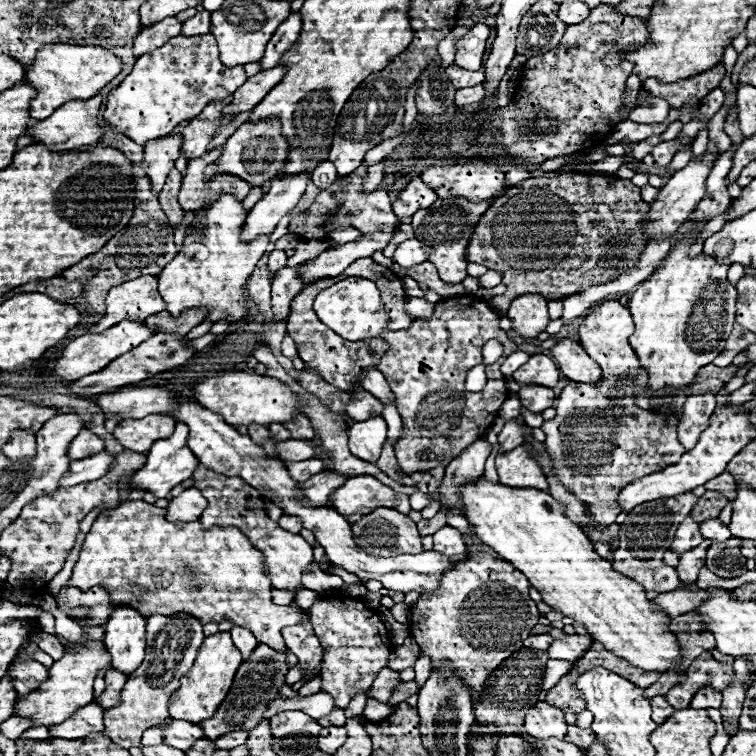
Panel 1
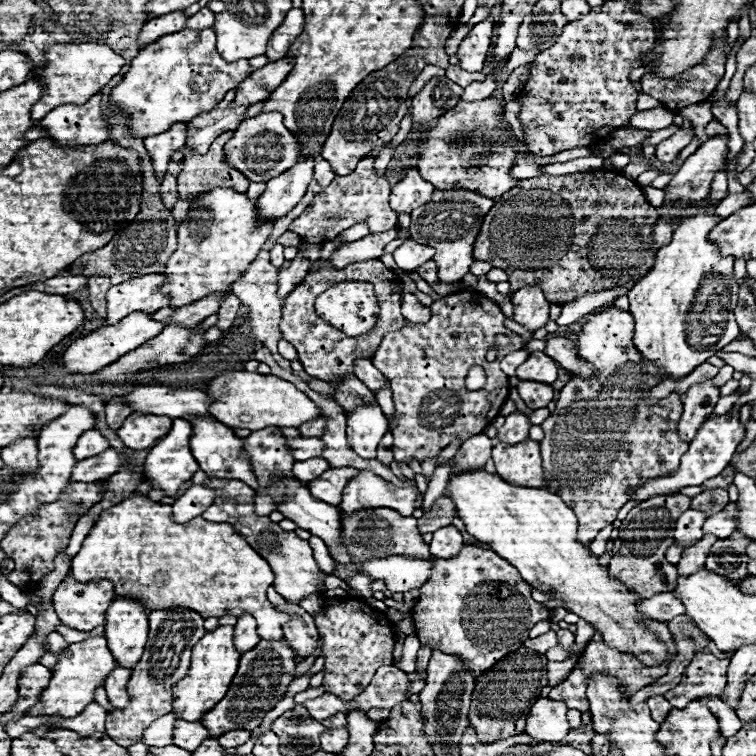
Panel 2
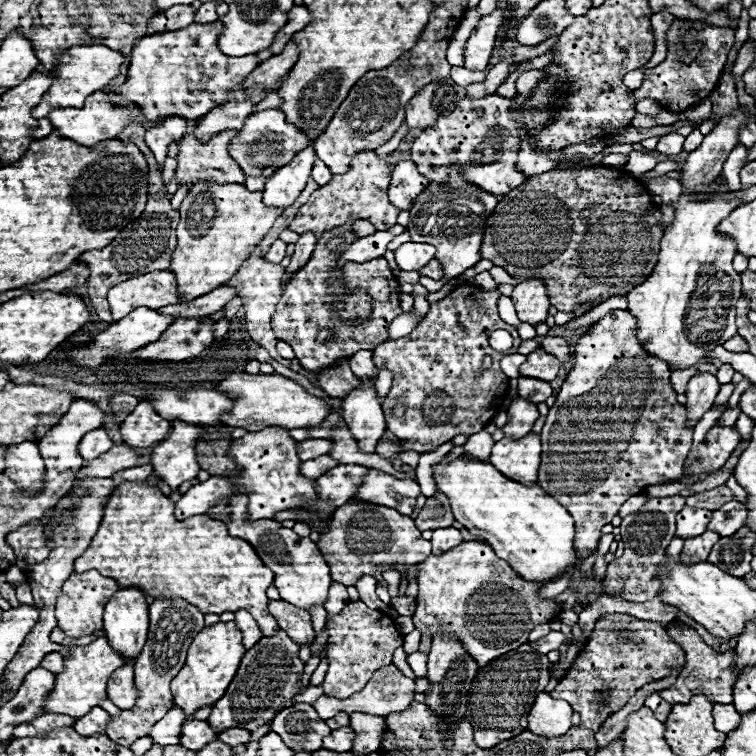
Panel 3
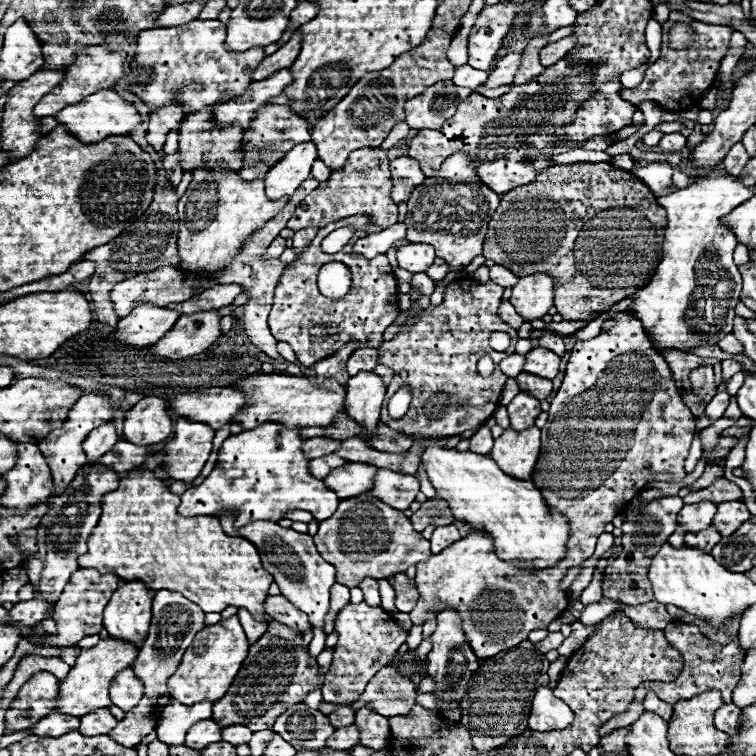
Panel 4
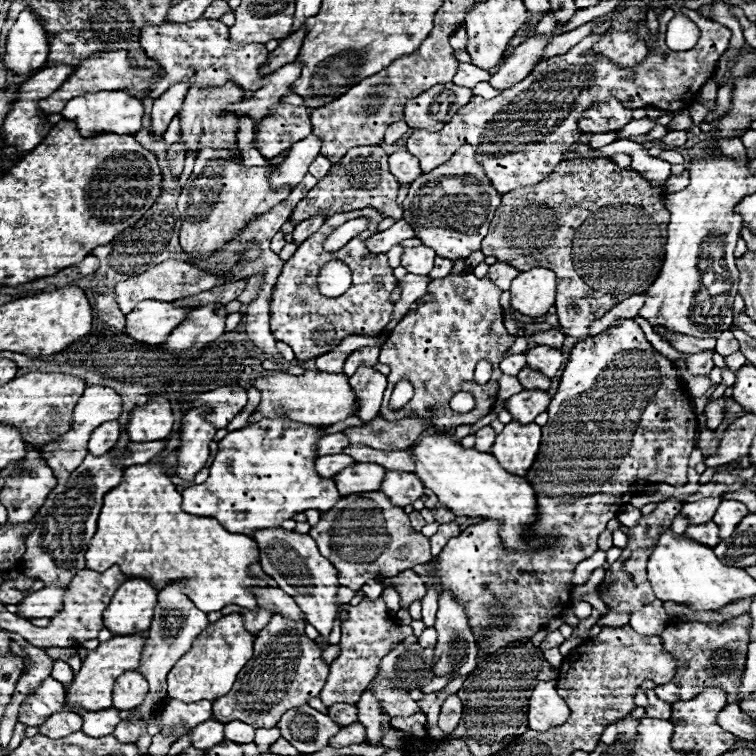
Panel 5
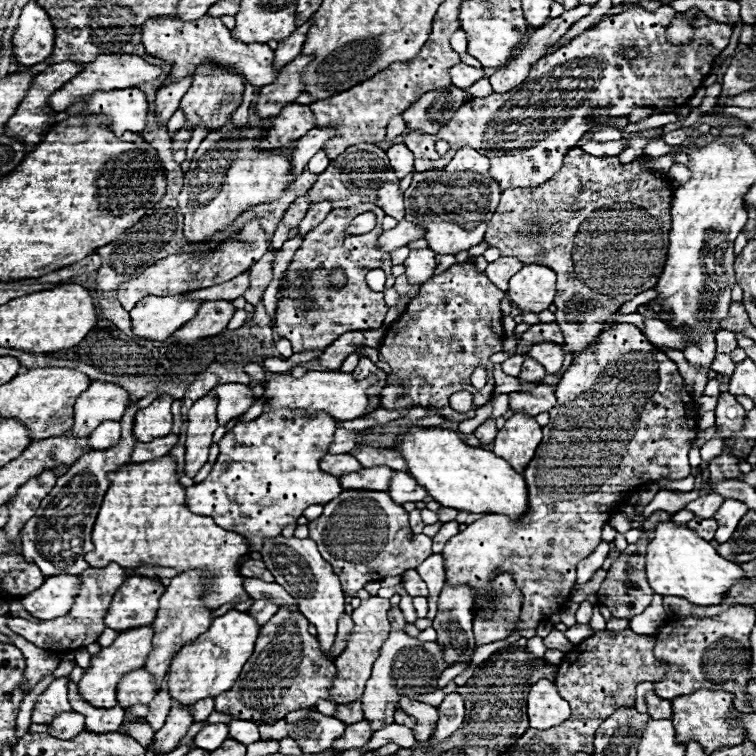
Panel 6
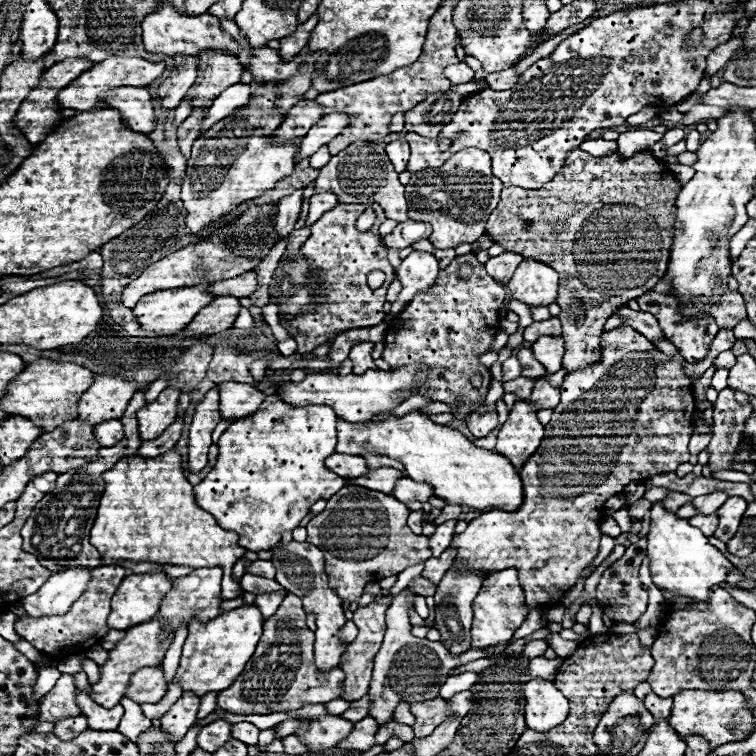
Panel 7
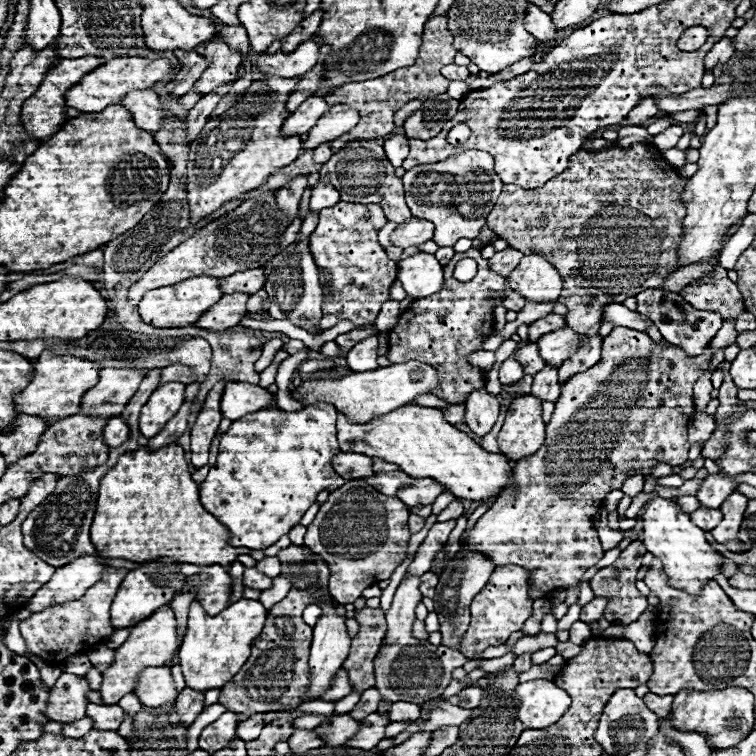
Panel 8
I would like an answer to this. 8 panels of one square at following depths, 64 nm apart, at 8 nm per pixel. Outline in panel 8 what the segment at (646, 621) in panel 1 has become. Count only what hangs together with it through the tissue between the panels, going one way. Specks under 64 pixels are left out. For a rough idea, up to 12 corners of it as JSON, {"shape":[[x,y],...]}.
{"shape":[[400,406],[366,424],[338,412],[342,452],[434,478],[456,500],[488,502],[510,462],[444,422]]}

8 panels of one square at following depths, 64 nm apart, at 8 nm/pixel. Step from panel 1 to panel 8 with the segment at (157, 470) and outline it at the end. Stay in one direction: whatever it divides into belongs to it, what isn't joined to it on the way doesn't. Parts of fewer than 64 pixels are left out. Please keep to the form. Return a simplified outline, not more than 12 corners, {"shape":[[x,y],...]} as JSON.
{"shape":[[216,382],[190,430],[190,464],[202,468],[222,420]]}

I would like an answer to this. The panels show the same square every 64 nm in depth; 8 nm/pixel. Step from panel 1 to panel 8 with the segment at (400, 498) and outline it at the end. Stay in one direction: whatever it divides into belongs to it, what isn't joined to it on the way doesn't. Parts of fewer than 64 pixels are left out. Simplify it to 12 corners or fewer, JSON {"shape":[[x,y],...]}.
{"shape":[[432,478],[404,486],[396,496],[408,506],[432,504],[442,486]]}

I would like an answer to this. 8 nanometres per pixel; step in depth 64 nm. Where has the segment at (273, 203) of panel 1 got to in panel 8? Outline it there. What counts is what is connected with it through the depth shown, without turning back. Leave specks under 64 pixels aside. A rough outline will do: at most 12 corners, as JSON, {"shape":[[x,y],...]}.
{"shape":[[332,106],[308,132],[304,150],[332,142],[358,124],[350,106]]}

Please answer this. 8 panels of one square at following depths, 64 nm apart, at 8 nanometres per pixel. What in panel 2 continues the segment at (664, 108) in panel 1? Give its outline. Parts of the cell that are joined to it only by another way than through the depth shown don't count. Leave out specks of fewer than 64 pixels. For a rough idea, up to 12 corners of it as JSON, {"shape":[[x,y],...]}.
{"shape":[[664,104],[638,110],[630,124],[635,128],[662,130],[672,124]]}

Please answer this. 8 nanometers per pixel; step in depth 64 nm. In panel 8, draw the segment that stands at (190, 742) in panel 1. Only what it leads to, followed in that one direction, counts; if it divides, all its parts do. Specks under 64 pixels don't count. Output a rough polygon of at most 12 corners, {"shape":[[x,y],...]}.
{"shape":[[226,712],[200,734],[200,750],[222,750],[236,736],[236,714]]}

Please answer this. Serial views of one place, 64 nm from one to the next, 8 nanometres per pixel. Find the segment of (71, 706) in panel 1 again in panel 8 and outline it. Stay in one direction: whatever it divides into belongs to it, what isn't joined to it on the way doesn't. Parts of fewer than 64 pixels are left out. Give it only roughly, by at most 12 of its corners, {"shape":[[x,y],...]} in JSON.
{"shape":[[168,608],[130,628],[104,670],[106,706],[132,692],[138,674],[178,648]]}

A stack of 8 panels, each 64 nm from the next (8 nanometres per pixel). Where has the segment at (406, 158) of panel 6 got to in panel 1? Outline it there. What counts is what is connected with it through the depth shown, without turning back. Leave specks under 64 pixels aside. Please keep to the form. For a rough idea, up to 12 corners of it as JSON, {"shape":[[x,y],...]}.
{"shape":[[412,178],[394,202],[402,222],[436,202],[420,178]]}

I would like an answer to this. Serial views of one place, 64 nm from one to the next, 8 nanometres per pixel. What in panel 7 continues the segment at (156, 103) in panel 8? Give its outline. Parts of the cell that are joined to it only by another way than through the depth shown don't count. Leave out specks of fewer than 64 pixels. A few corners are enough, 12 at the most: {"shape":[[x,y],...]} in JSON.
{"shape":[[146,88],[104,94],[98,108],[120,112],[134,132],[154,130],[156,118]]}

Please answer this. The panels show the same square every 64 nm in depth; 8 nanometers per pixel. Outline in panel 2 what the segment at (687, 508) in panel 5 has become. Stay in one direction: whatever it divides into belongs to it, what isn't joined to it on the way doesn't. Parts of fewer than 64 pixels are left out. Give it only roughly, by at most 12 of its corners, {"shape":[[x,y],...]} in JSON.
{"shape":[[686,510],[676,522],[676,544],[692,546],[704,532],[708,516]]}

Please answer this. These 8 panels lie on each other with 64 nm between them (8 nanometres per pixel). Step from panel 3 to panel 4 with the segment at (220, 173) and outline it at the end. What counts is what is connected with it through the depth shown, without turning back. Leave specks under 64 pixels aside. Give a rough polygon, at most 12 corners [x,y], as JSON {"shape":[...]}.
{"shape":[[212,108],[186,114],[180,168],[242,170],[240,126],[210,128]]}

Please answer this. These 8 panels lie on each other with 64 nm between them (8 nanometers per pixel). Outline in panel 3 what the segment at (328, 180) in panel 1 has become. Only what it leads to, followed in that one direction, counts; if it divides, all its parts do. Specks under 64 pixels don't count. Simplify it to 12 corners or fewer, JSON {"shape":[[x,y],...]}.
{"shape":[[320,158],[314,162],[312,178],[320,186],[332,178],[332,172],[328,170]]}

